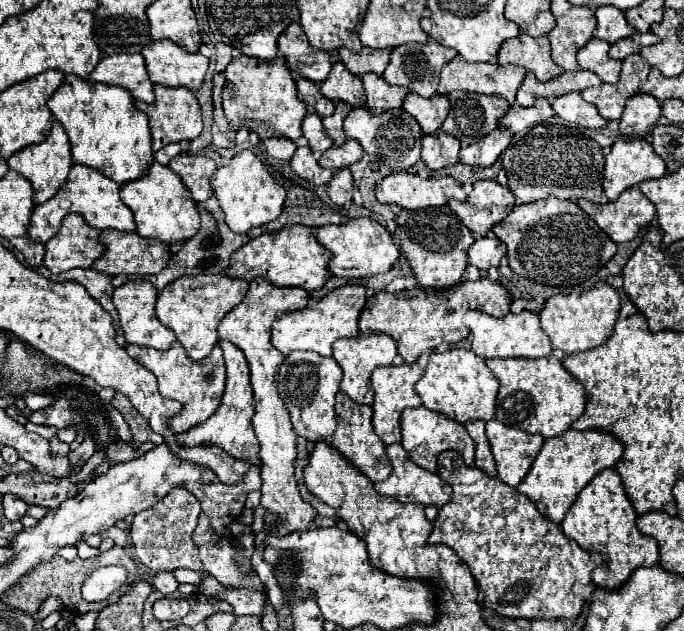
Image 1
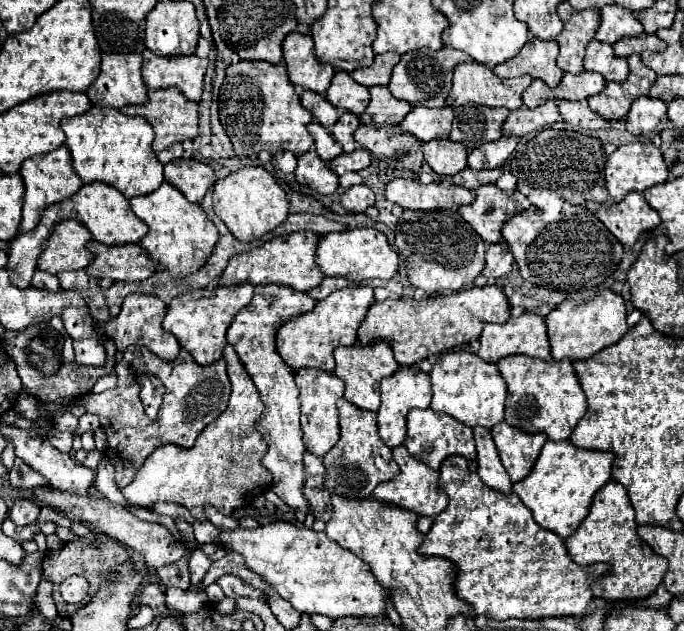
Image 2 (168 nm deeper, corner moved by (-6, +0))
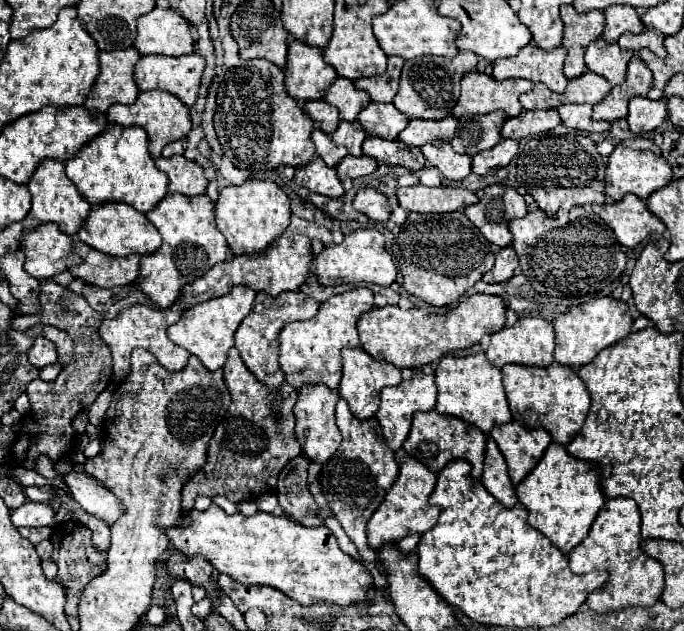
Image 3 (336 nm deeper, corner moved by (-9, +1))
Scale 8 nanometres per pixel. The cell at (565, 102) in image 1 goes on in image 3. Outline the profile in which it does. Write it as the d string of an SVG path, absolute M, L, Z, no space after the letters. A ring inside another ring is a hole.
M564 104L558 108L562 124L568 128L576 128L582 132L604 132L610 128L608 122L594 122L592 120L592 106L590 104Z

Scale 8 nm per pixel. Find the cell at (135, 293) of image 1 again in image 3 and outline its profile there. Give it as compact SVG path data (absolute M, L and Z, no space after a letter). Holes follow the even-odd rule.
M136 304L132 308L124 308L116 318L112 320L102 320L100 328L98 328L98 334L100 338L108 344L110 352L112 352L112 358L114 358L114 380L116 382L122 382L126 380L126 376L130 374L130 354L134 348L144 348L148 352L152 352L158 360L160 366L168 368L170 372L176 372L176 370L182 370L190 358L190 354L176 346L172 340L168 340L166 336L166 330L168 326L172 326L174 322L178 322L182 312L178 310L172 310L172 308L166 308L166 310L158 310L158 308L152 308L152 306L146 306L146 304Z

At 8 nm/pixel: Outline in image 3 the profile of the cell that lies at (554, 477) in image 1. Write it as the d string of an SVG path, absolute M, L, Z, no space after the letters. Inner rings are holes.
M556 442L548 446L538 466L516 486L516 496L528 510L528 524L552 540L566 556L588 536L596 514L606 502L600 492L598 472L592 470L592 464L572 458L568 450Z

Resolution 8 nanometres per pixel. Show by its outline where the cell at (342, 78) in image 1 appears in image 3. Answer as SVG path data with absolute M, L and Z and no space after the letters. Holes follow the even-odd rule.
M336 78L328 88L324 100L336 106L340 112L340 118L346 122L354 122L358 112L370 104L370 96L362 90L356 90L352 80L346 80L346 78Z

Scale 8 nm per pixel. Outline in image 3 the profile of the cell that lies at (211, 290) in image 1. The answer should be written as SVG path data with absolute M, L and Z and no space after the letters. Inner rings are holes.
M234 286L230 294L220 298L210 298L194 308L188 308L182 312L180 320L168 328L168 338L194 354L208 370L218 370L224 366L228 358L228 350L234 346L234 332L240 326L240 322L250 314L254 304L256 292L244 286Z

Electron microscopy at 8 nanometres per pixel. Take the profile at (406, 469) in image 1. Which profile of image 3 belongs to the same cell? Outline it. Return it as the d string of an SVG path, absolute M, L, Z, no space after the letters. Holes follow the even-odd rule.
M402 456L399 467L398 480L392 484L382 506L374 512L372 520L368 520L368 526L366 526L368 546L374 550L384 548L386 544L398 544L402 538L408 536L408 532L424 534L436 524L440 514L436 506L428 504L428 498L436 486L436 474L430 472L424 464L418 464L418 460L410 456Z

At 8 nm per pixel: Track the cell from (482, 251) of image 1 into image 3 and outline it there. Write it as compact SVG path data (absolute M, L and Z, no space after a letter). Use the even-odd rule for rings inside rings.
M506 246L506 248L502 248L496 254L494 268L488 274L484 274L482 280L484 282L490 282L490 284L504 282L504 280L512 278L516 274L516 270L518 270L518 256L516 256L516 252L514 252L512 246Z

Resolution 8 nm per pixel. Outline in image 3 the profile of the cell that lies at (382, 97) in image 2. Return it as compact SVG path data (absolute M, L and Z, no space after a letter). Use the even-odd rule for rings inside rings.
M370 102L366 110L358 114L358 122L368 136L378 136L384 140L396 140L398 134L406 128L408 118L394 108L394 104Z

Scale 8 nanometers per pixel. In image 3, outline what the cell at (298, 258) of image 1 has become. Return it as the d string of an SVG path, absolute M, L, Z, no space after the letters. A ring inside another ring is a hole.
M280 236L262 252L234 256L228 262L224 260L222 264L216 264L202 278L194 280L192 284L186 284L186 288L182 288L176 304L182 310L186 310L186 308L192 308L192 306L206 302L210 298L224 296L234 286L246 286L246 288L252 288L254 292L266 292L270 296L278 296L280 292L286 292L286 290L298 290L306 282L306 276L310 272L310 260L312 260L310 238L306 238L306 236L290 236L290 238Z

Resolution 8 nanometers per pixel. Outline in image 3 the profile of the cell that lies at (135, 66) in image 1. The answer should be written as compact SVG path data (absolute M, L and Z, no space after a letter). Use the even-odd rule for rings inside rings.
M136 48L98 52L100 72L84 106L88 110L106 112L112 104L134 104L138 88L134 82L134 66L140 58Z

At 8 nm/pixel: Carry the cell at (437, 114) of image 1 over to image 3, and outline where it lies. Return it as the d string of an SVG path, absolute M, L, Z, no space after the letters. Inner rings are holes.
M448 116L444 120L410 120L410 124L406 126L406 130L400 132L398 140L402 140L408 146L424 146L428 142L434 140L452 140L454 132L456 132L458 120Z

